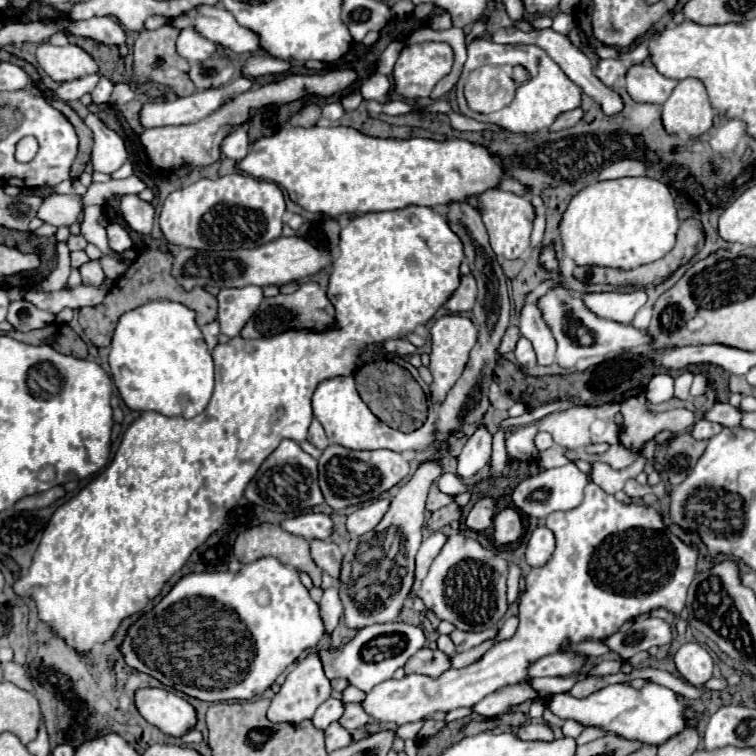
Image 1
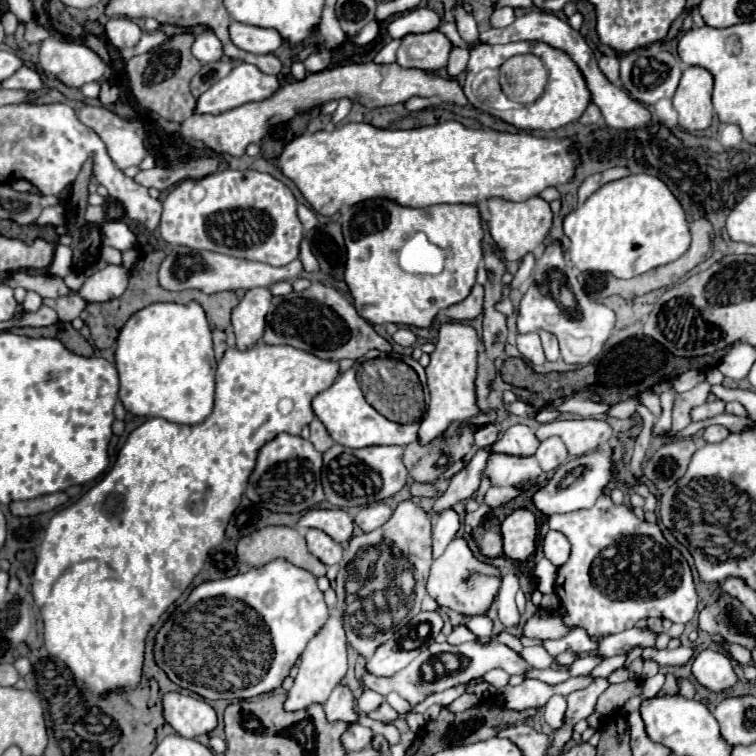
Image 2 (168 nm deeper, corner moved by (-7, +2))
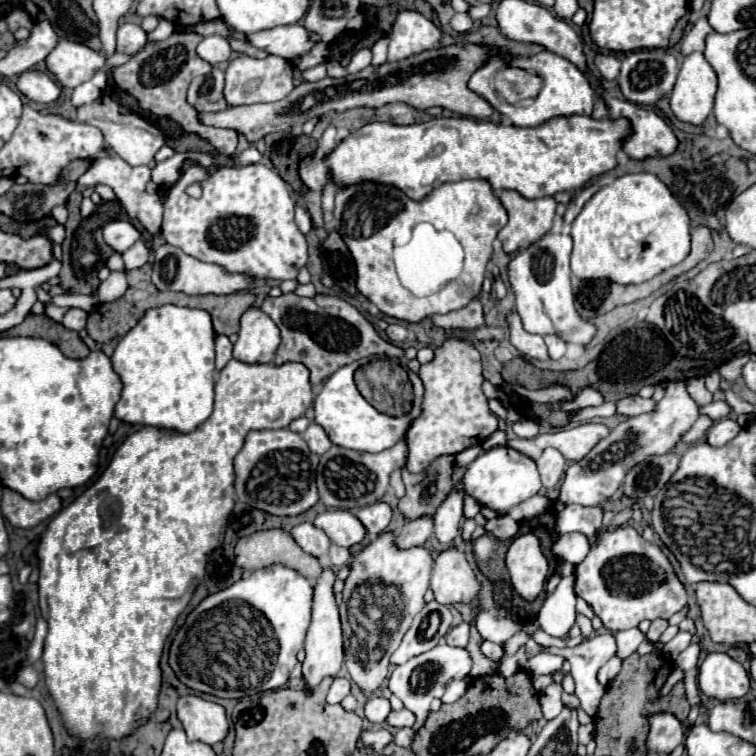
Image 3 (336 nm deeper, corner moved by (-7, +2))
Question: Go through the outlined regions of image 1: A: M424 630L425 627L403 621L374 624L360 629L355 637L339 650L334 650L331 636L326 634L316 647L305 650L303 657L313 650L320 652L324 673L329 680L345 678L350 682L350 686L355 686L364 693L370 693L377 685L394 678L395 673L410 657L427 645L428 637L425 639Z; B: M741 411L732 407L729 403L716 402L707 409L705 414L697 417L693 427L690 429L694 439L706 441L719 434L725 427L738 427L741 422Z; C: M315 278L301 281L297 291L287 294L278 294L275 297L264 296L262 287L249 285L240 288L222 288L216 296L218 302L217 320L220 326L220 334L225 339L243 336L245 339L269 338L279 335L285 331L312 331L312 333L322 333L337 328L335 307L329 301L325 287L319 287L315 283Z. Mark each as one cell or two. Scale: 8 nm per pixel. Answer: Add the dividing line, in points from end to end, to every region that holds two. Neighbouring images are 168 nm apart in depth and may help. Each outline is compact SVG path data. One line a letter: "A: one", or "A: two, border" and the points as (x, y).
A: one
B: two, border (700, 416), (706, 420), (718, 422), (724, 427)
C: two, border (264, 296), (255, 312), (240, 330), (240, 335)

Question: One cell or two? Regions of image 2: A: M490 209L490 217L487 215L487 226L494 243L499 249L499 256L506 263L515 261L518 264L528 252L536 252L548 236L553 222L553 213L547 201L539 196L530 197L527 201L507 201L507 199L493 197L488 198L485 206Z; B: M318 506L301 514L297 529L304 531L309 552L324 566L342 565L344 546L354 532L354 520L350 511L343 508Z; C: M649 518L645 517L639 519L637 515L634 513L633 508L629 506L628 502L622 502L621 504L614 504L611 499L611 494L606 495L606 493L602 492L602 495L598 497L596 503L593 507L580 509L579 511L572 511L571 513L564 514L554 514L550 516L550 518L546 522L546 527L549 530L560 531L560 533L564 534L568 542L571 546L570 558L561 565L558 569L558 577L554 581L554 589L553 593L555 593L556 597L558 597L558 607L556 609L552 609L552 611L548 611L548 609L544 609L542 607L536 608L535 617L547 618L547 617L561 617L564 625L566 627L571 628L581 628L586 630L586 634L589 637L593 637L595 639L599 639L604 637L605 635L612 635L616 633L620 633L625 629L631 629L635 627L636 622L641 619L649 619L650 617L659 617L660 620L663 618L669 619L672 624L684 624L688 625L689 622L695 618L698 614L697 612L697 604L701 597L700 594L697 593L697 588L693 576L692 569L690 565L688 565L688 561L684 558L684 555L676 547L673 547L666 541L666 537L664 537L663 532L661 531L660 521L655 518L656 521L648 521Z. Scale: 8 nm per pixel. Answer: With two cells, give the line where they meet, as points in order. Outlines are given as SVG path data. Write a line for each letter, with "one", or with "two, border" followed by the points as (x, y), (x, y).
A: one
B: two, border (304, 531), (308, 528), (323, 530), (331, 538), (344, 545)
C: one

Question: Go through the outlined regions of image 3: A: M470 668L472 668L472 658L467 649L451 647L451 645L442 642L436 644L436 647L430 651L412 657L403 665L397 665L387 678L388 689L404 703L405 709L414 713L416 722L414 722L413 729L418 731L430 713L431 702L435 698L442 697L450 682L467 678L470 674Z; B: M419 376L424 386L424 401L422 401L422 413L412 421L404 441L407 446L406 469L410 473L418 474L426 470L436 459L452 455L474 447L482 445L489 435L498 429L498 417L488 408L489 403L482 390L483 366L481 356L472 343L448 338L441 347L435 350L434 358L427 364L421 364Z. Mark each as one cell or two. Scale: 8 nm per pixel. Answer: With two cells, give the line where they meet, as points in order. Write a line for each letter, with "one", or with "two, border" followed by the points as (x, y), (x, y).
A: one
B: one

